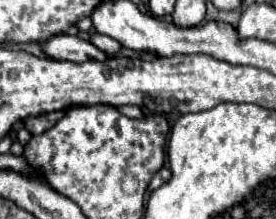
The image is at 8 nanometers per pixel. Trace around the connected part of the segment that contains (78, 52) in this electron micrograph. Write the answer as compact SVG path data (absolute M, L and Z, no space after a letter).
M55 35L49 41L43 43L43 51L59 61L75 61L75 63L83 63L83 61L107 61L109 55L103 53L101 49L97 49L93 43L83 41L79 37L71 37L71 35Z

